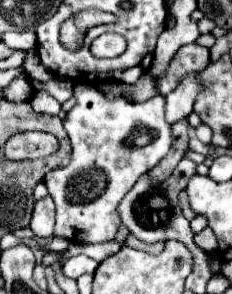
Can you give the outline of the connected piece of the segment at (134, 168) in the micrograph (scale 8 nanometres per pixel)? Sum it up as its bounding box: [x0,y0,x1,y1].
[44,83,172,245]

